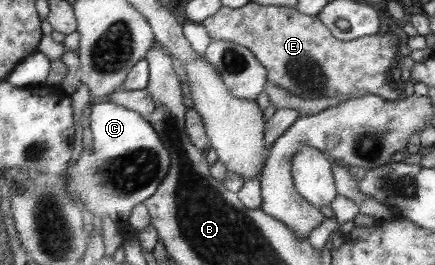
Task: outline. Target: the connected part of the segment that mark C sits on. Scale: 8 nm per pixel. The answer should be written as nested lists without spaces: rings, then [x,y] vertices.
[[[109,102],[93,104],[91,108],[90,129],[94,137],[93,151],[87,153],[82,148],[81,157],[71,165],[69,173],[69,189],[75,197],[75,201],[85,205],[92,215],[99,217],[101,221],[105,217],[110,217],[114,223],[129,221],[133,206],[139,202],[149,199],[168,176],[169,168],[172,167],[171,151],[164,145],[160,134],[156,128],[147,123],[136,110],[127,109],[125,106]]]

